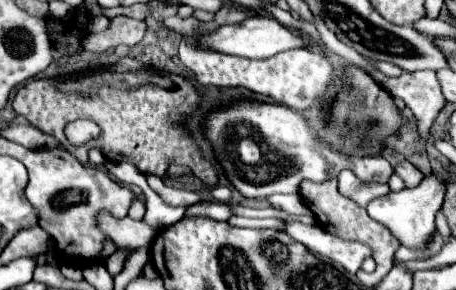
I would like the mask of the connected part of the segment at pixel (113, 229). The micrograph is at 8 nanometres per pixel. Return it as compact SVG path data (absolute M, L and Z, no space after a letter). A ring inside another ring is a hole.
M108 212L100 214L100 228L116 242L118 248L138 250L142 246L150 246L152 238L156 236L154 228L148 226L144 220L132 220L130 216L122 220L114 220Z

